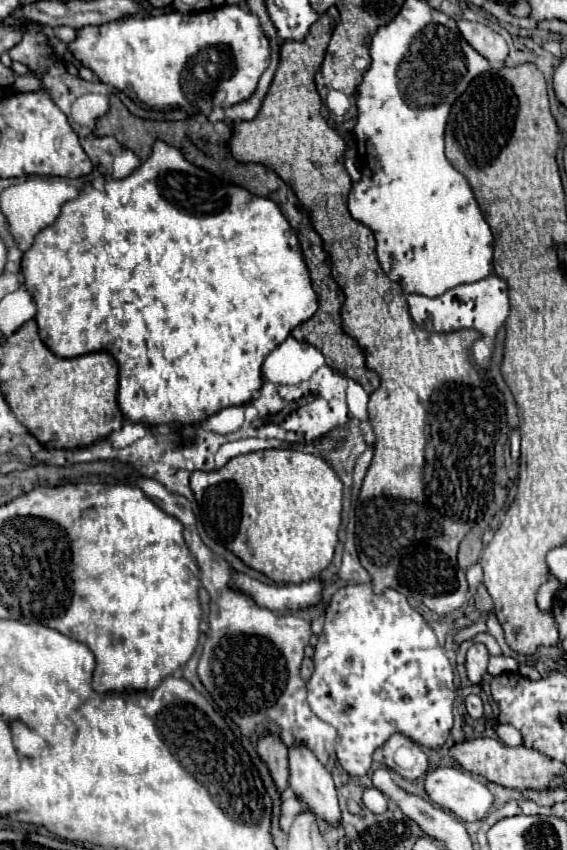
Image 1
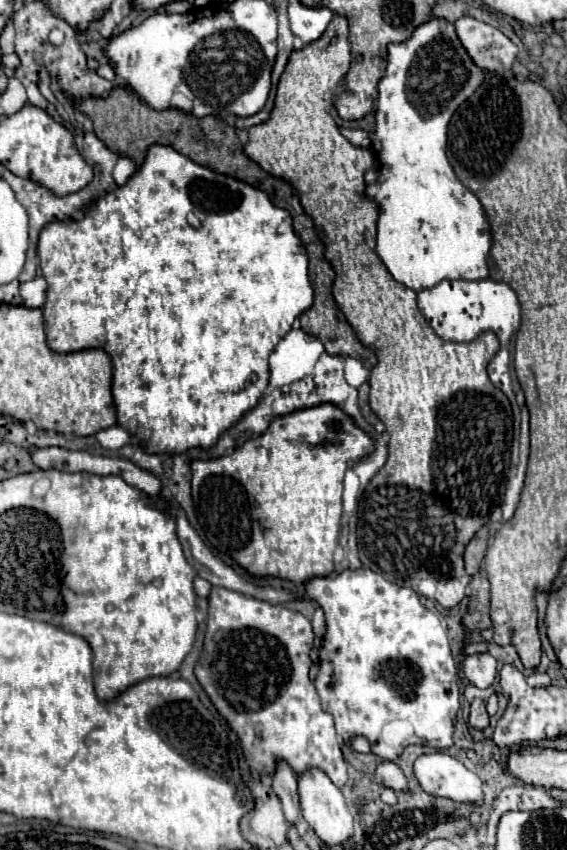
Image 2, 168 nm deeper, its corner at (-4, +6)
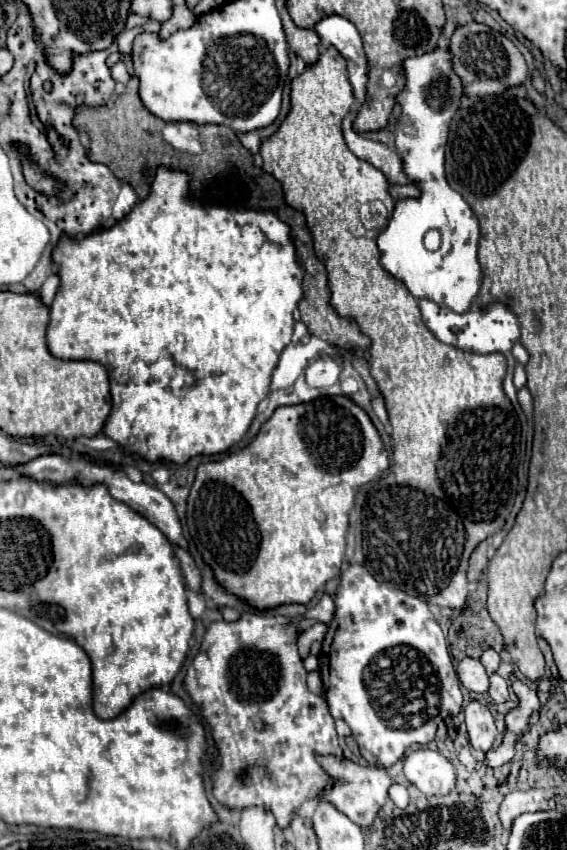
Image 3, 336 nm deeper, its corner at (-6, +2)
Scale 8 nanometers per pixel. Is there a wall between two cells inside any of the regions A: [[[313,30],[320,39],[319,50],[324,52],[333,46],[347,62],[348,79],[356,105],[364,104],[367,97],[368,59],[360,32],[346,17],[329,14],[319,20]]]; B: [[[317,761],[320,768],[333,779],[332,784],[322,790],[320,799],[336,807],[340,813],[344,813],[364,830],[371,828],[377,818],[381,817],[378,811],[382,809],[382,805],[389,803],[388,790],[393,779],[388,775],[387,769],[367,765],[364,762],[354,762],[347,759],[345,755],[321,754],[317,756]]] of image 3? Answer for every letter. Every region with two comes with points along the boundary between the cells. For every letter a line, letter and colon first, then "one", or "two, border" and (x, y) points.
A: one
B: one

